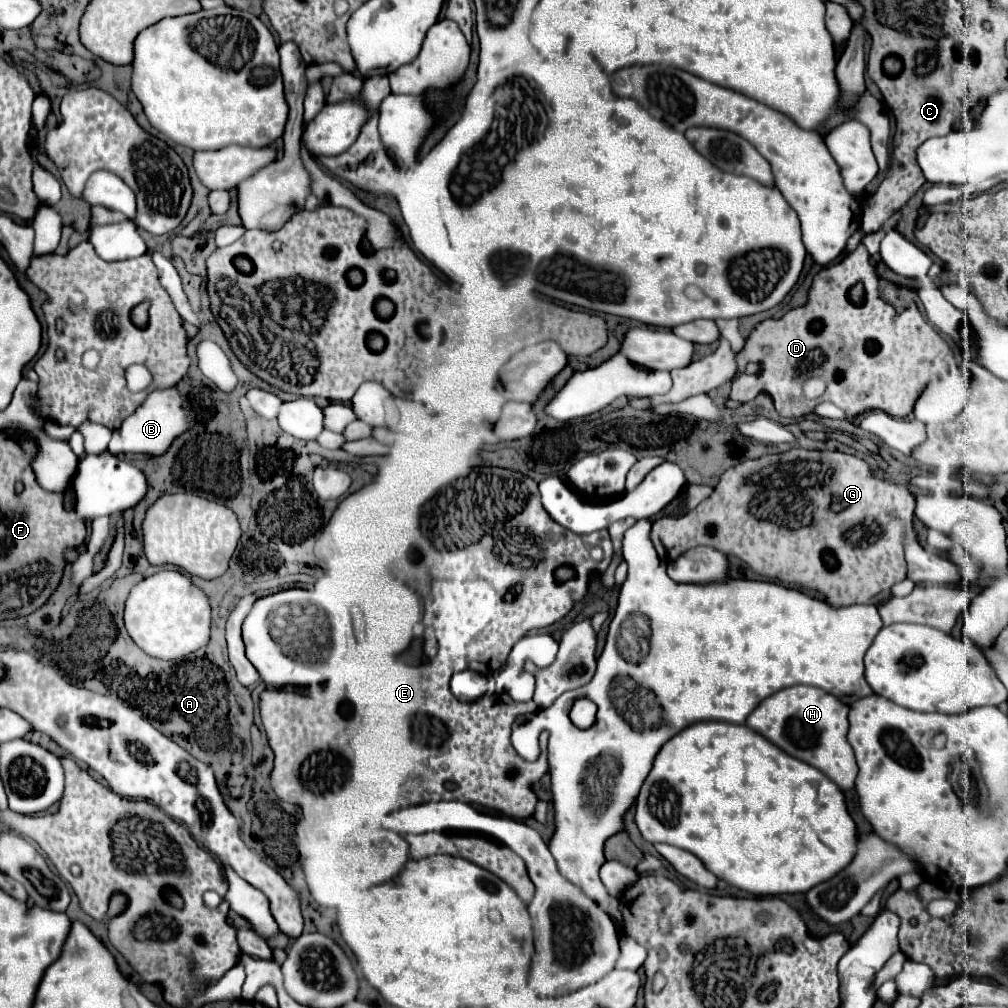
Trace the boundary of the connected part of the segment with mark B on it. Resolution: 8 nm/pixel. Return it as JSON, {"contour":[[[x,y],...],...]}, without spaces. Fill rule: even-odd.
{"contour":[[[175,387],[149,393],[149,397],[141,403],[141,407],[137,407],[137,411],[129,415],[117,431],[113,431],[113,439],[111,439],[113,455],[119,455],[119,453],[161,455],[171,445],[171,441],[177,435],[181,435],[185,427],[191,425],[191,419],[185,413],[185,405],[187,405],[185,397],[179,395]]]}

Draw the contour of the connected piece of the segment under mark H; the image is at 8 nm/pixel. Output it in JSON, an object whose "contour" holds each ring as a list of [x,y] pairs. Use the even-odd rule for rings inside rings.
{"contour":[[[795,685],[765,699],[747,717],[747,725],[777,745],[781,751],[823,771],[841,791],[849,791],[855,785],[857,763],[855,753],[847,743],[847,713],[849,707],[827,691],[809,685]]]}

